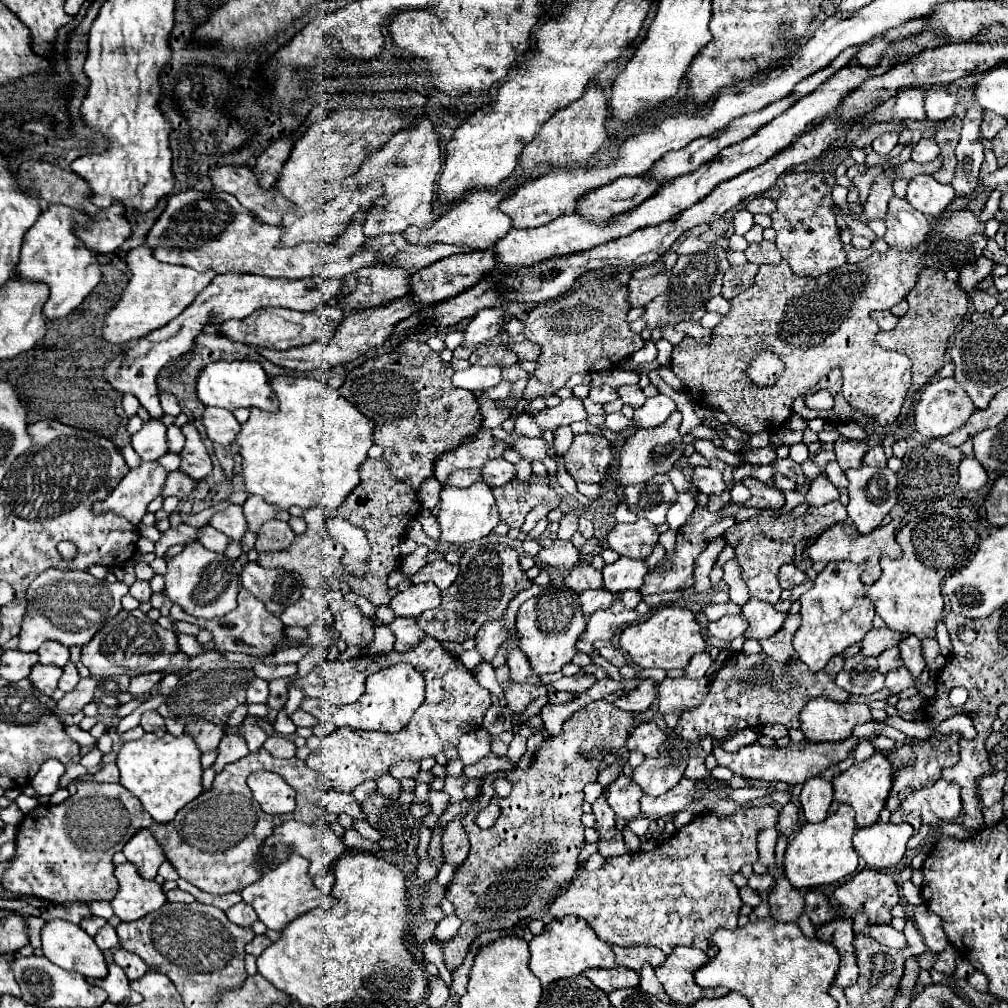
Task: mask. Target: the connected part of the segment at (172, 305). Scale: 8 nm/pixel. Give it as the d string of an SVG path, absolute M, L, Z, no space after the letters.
M140 245L132 251L128 251L126 263L132 273L132 279L130 279L128 287L124 289L122 299L108 313L106 323L104 323L104 339L108 339L110 343L118 343L118 345L128 343L130 339L140 339L140 337L152 333L154 329L170 323L216 277L216 271L198 273L198 271L192 271L190 267L160 263L154 257L152 247L146 247L146 245Z

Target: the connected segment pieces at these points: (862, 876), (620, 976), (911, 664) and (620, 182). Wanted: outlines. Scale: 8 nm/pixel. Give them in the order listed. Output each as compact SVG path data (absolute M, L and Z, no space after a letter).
M874 869L856 873L830 897L832 903L840 905L844 917L852 917L854 911L864 911L876 925L890 923L890 909L898 903L898 899L898 885L894 879Z
M620 965L614 969L588 969L584 975L604 993L612 993L624 987L638 987L638 973Z
M910 635L910 637L906 637L906 639L898 645L898 649L900 649L900 657L902 657L906 669L912 673L915 685L917 686L920 673L922 673L924 667L926 667L926 661L924 661L924 655L922 655L922 643L920 643L920 639L918 639L916 635Z
M646 175L620 177L584 195L584 199L580 199L580 215L588 215L590 219L608 219L608 215L618 215L618 211L638 207L658 189L660 183Z

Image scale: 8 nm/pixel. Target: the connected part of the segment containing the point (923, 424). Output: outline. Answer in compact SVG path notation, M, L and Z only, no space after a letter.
M936 379L926 385L926 389L920 395L920 401L914 407L914 425L916 425L916 431L924 437L930 437L930 439L946 437L952 431L960 429L970 419L974 409L976 407L972 405L972 399L954 379Z

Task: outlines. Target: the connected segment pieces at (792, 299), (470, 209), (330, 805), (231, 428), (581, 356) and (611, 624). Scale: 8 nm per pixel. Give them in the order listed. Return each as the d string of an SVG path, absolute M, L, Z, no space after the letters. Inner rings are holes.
M918 247L916 251L888 249L886 253L872 253L864 261L854 265L844 263L842 267L818 277L798 277L786 261L780 265L760 265L754 283L730 301L730 313L714 327L708 345L698 345L696 339L684 337L680 345L674 347L672 371L682 379L686 391L696 403L724 411L736 429L758 433L782 427L792 415L794 399L812 389L830 369L838 367L844 381L844 399L864 415L876 417L880 425L890 425L900 415L900 407L910 387L910 361L904 361L903 353L884 350L876 343L874 337L880 329L874 329L870 313L898 305L910 293L922 269L924 263ZM746 347L770 347L786 363L784 375L772 387L754 387L742 375L742 355L746 355Z
M476 189L472 191L468 197L456 201L452 205L452 209L448 213L444 213L442 217L438 217L434 221L434 225L420 233L420 237L417 237L417 227L410 226L404 231L406 239L410 239L412 243L420 243L420 245L428 245L428 243L436 243L436 241L442 241L442 243L464 243L464 245L470 245L474 249L490 249L498 239L502 239L510 229L512 229L512 219L502 213L498 207L500 207L500 201L504 201L508 195L512 195L516 189L508 189L508 191L488 191L488 189Z
M326 791L324 797L320 799L320 807L330 813L330 815L340 815L340 813L346 813L350 815L352 819L362 819L362 811L360 811L360 805L356 803L356 799L352 797L352 793L342 793L342 791Z
M206 407L204 427L206 427L206 433L212 441L222 443L222 445L230 445L236 439L242 425L232 415L232 411L218 409L218 407Z
M586 275L578 279L576 291L570 291L560 301L538 303L524 321L526 339L540 345L540 367L534 371L534 377L542 383L548 383L556 391L574 373L594 373L614 367L618 361L630 357L642 349L644 339L628 327L626 315L632 309L628 303L628 287L622 285L616 277L604 275ZM604 327L612 327L612 335L604 335Z
M614 595L614 601L608 609L596 611L592 617L588 617L588 627L582 635L584 641L598 641L598 639L610 639L618 627L626 623L640 621L640 615L634 609L628 609L620 595Z

